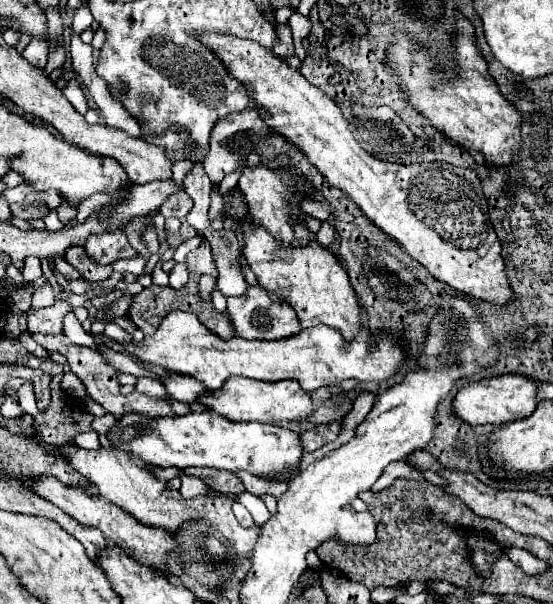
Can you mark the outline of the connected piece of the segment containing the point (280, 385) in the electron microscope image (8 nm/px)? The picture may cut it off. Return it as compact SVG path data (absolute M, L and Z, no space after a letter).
M230 377L230 381L226 381L226 385L222 385L222 389L216 389L216 391L208 389L206 393L202 393L202 397L198 397L198 401L204 407L208 407L236 423L290 421L290 419L302 419L314 411L310 395L306 391L302 391L296 381L266 383L266 381L250 381L244 377Z

